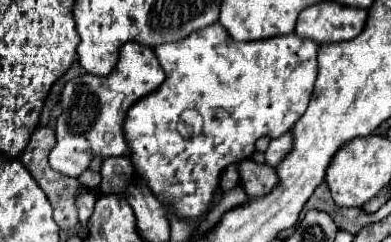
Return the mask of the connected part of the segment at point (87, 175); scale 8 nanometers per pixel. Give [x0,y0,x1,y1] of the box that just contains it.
[77,169,101,189]

